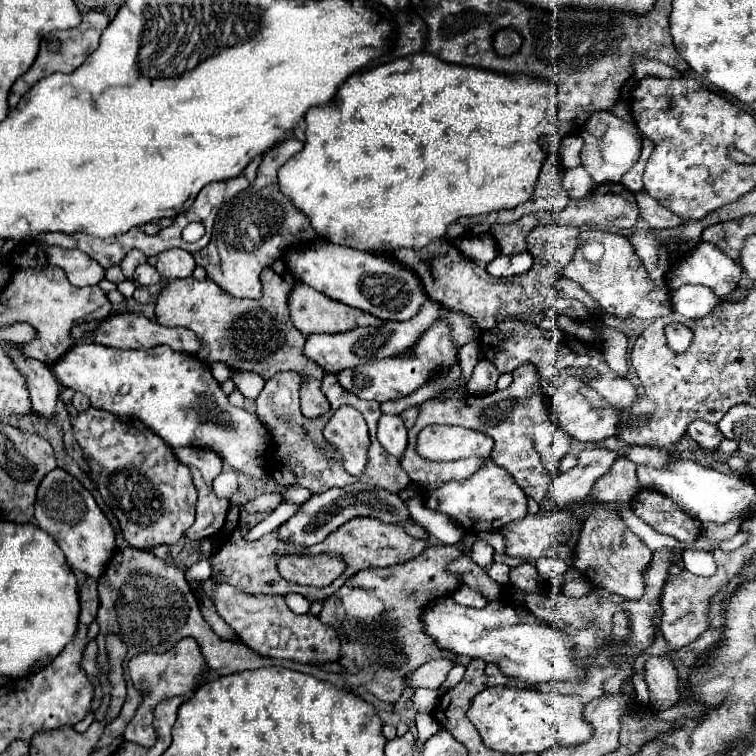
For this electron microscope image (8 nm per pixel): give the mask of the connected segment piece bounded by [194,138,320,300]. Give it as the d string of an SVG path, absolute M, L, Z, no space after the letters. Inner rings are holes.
M284 138L278 146L270 148L264 154L256 180L220 208L210 244L194 254L196 264L202 266L208 272L208 278L212 278L230 296L258 300L262 296L260 272L266 266L272 266L286 248L308 246L320 238L310 220L298 208L294 208L290 198L280 192L276 178L280 166L300 152L302 146L304 144L296 138ZM214 246L218 256L214 256Z

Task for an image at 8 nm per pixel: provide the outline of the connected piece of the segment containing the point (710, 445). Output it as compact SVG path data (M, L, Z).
M694 420L694 424L690 424L688 428L688 436L692 436L704 452L716 452L720 442L724 440L720 428L714 424L706 424L704 420Z

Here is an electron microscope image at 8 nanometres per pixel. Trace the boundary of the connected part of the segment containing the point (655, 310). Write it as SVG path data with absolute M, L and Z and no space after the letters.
M582 230L576 254L562 270L562 276L578 282L602 310L610 312L620 320L626 318L650 320L658 316L668 316L672 312L668 302L668 288L666 286L658 288L656 284L650 282L648 272L642 260L638 258L634 246L626 236L620 234Z

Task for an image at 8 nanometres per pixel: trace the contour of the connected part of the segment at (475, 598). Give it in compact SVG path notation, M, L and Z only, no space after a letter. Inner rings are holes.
M466 584L458 586L458 588L454 590L452 598L454 598L460 606L470 606L470 608L482 608L482 606L486 606L486 602L488 602L482 592L478 592L478 590L474 590L474 588L466 586Z

